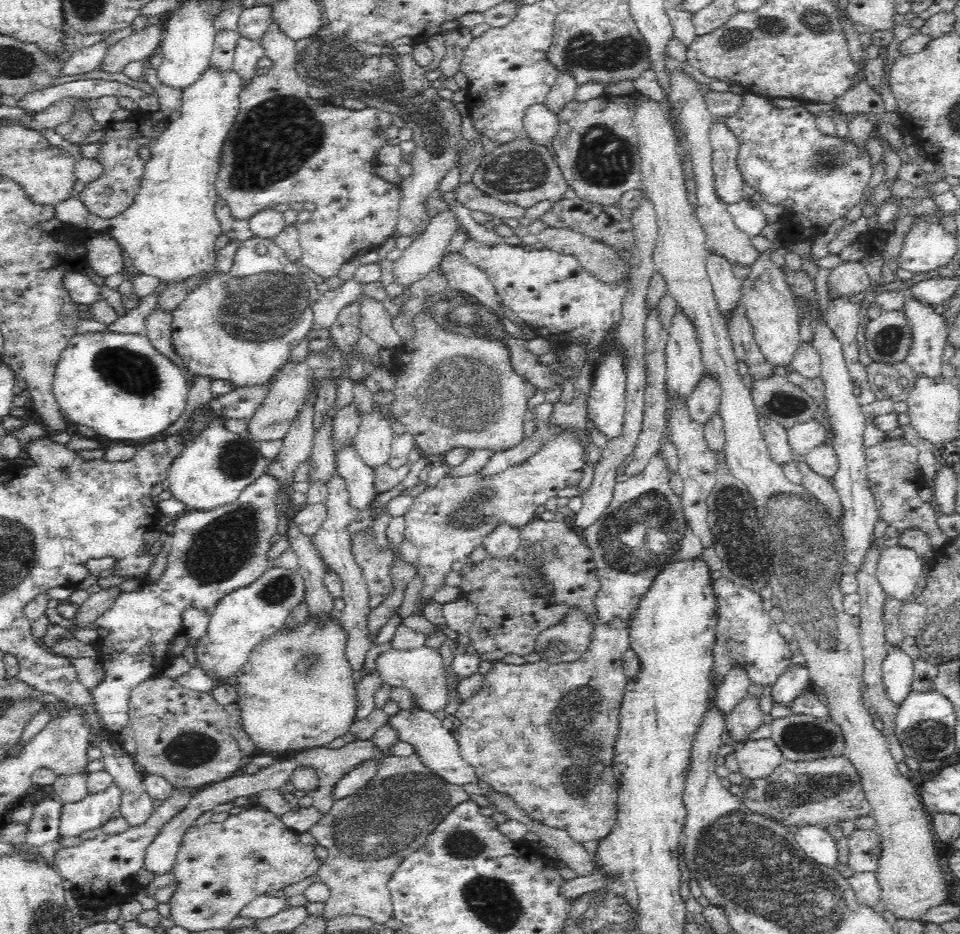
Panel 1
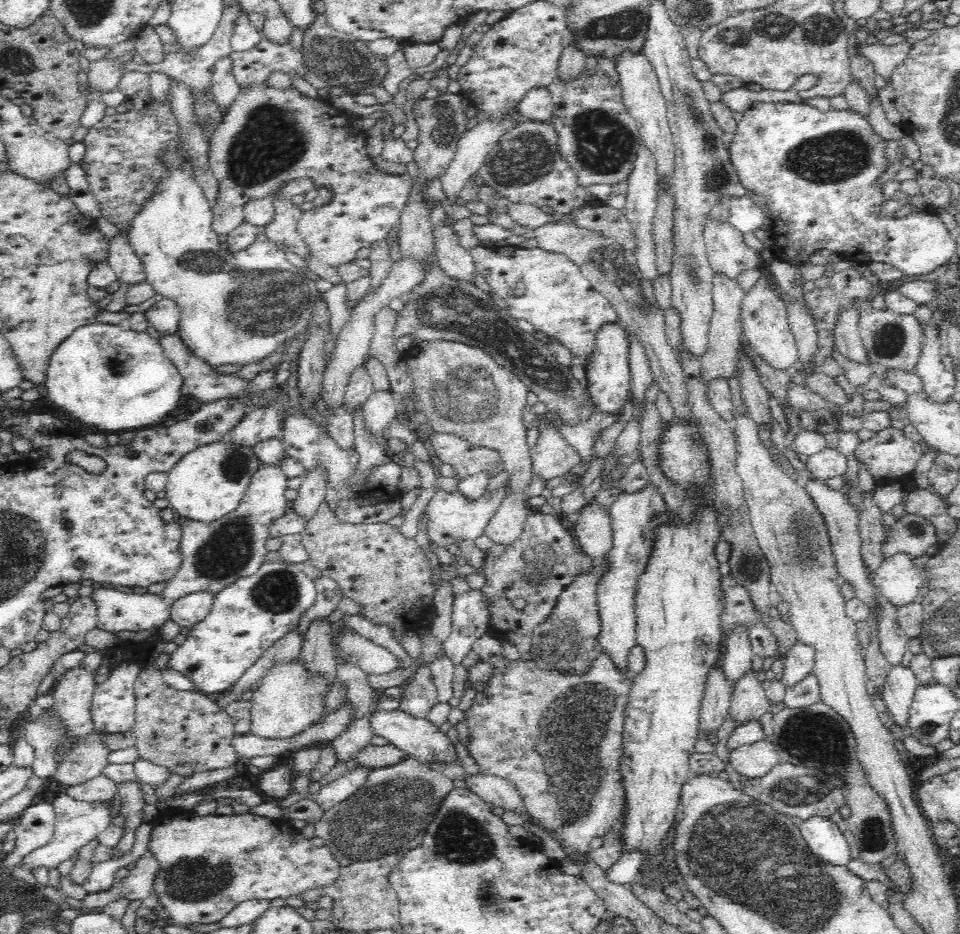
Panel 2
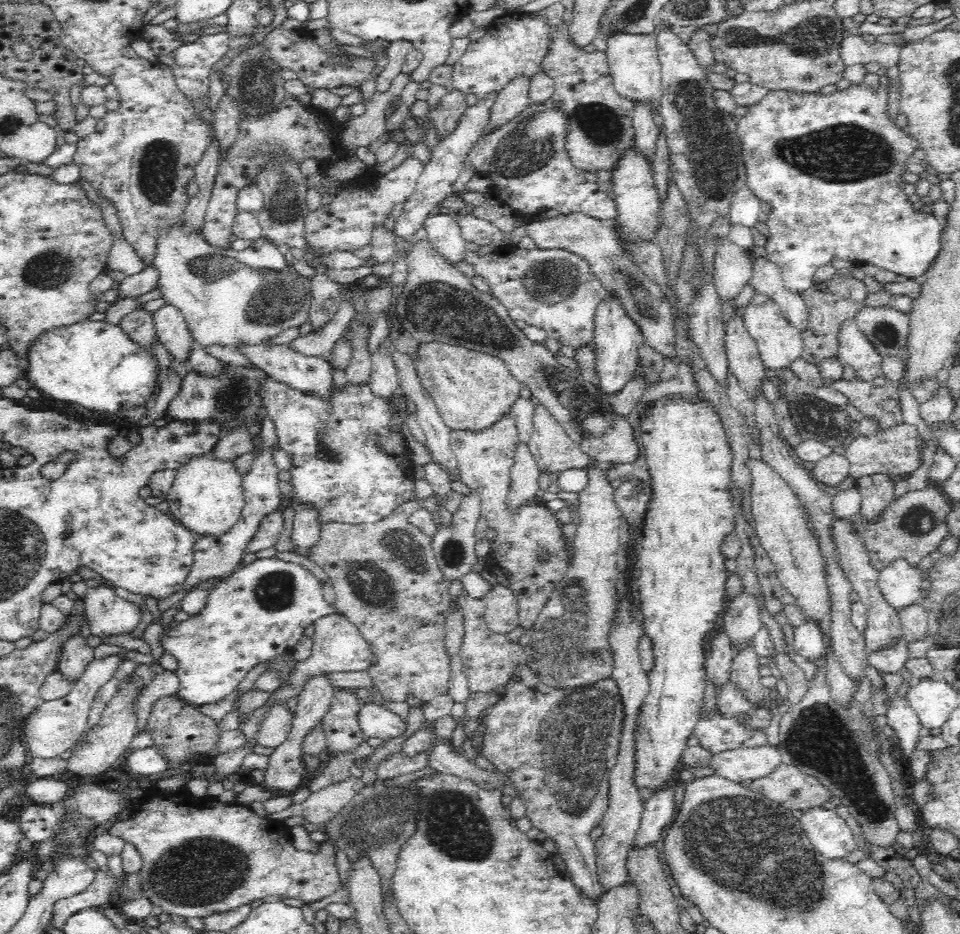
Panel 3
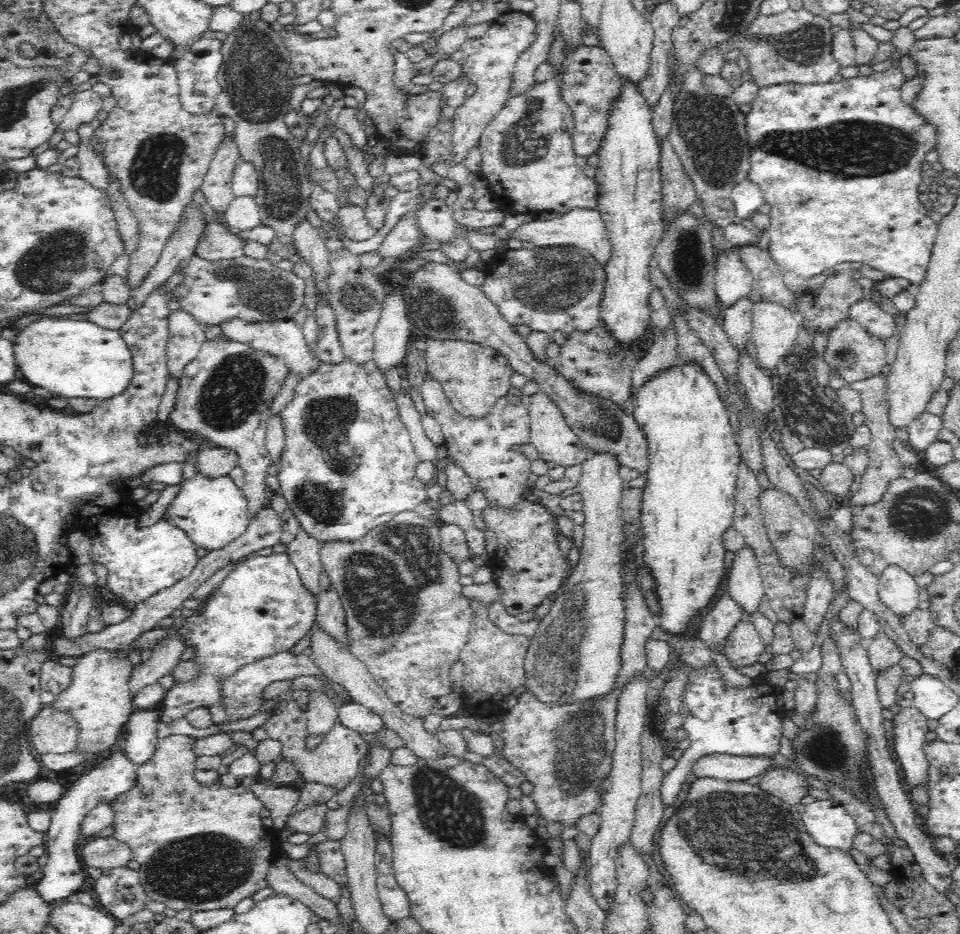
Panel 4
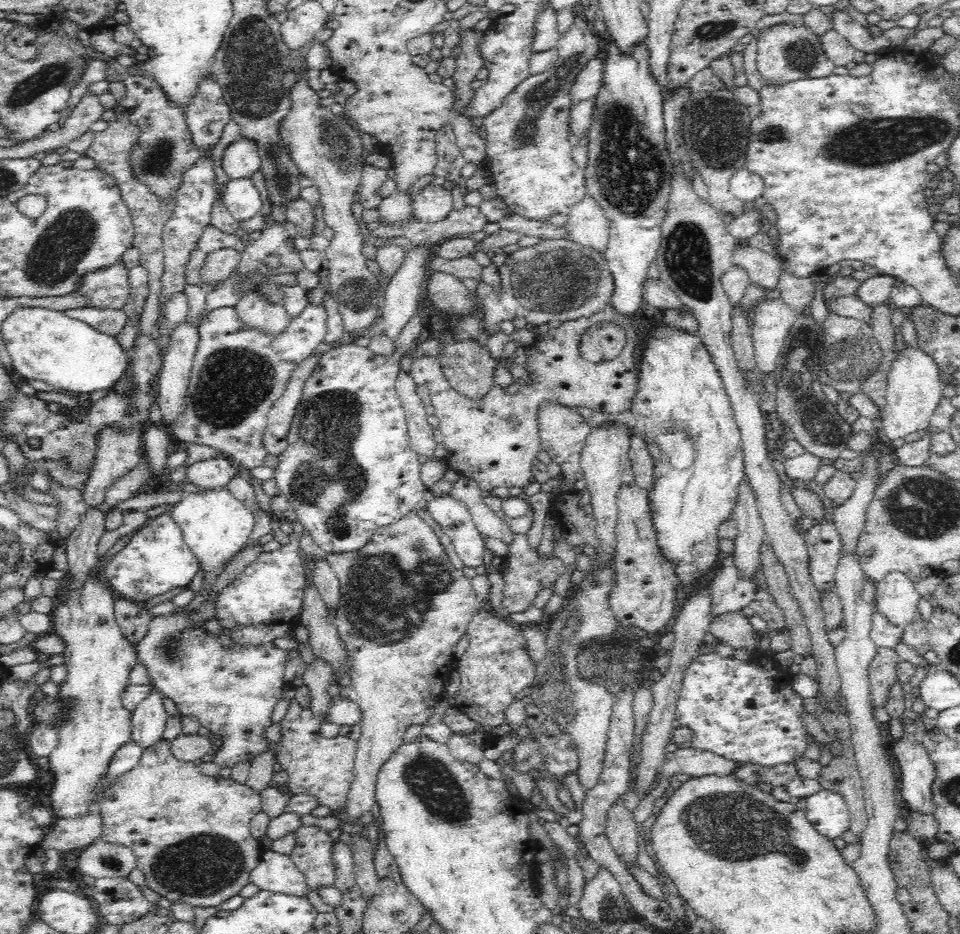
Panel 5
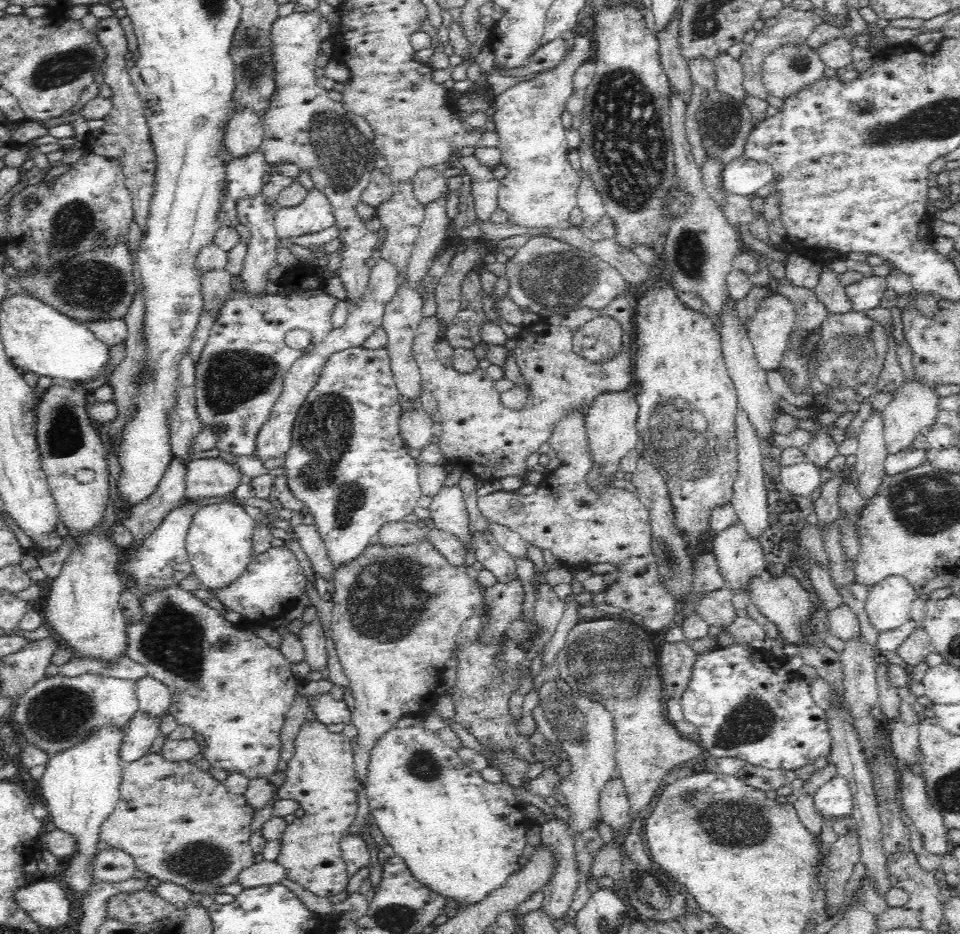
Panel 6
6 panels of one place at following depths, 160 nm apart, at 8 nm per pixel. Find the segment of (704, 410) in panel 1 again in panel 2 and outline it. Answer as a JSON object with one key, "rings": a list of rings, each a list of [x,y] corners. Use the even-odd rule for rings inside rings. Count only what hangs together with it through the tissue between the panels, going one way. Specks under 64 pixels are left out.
{"rings":[[[720,272],[714,273],[712,278],[713,314],[709,324],[709,344],[706,354],[700,359],[699,380],[706,390],[716,380],[726,380],[734,376],[736,364],[739,363],[740,340],[742,323],[740,314],[746,292],[740,288],[736,279],[729,278]]]}

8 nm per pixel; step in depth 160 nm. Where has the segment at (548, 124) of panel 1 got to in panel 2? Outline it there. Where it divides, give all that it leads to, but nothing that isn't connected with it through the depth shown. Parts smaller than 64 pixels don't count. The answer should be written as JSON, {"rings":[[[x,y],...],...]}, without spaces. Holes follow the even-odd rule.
{"rings":[[[534,88],[520,101],[517,112],[521,116],[521,121],[551,122],[554,112],[554,101],[547,88]]]}

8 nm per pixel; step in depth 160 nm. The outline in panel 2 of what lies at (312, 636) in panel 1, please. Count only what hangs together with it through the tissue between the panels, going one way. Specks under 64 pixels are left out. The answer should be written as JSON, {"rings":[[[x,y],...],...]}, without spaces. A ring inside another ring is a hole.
{"rings":[[[300,655],[291,659],[276,659],[257,684],[250,700],[249,730],[256,737],[268,740],[289,739],[319,724],[322,716],[328,717],[326,698],[332,686],[322,673],[308,669]]]}

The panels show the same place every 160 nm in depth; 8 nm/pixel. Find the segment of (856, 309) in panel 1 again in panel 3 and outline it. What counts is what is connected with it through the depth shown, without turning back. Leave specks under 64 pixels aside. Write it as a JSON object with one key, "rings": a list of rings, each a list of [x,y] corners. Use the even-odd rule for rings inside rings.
{"rings":[[[855,319],[842,321],[837,359],[842,366],[843,364],[854,366],[860,375],[860,381],[870,382],[882,374],[882,357],[860,332]]]}

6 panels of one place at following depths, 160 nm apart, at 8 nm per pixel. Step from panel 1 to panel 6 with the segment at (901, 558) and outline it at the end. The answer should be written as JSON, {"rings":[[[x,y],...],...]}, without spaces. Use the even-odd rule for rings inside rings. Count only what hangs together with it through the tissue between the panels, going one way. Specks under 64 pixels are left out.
{"rings":[[[889,576],[871,586],[865,600],[866,614],[876,629],[900,628],[911,620],[910,606],[918,596],[904,576]]]}

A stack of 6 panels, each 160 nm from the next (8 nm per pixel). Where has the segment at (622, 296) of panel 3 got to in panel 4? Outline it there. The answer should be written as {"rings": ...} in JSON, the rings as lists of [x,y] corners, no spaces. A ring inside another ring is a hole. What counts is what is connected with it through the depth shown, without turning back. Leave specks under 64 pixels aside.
{"rings":[[[573,209],[554,220],[534,220],[524,224],[519,230],[510,233],[510,239],[532,242],[535,248],[543,247],[576,247],[580,251],[590,253],[600,267],[605,268],[611,256],[612,244],[608,239],[606,224],[602,221],[599,211]]]}

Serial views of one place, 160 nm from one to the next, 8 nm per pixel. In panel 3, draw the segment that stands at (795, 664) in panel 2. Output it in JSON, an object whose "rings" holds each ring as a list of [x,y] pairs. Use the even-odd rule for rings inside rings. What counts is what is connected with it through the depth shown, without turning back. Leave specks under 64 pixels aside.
{"rings":[[[804,622],[794,629],[793,638],[793,652],[816,665],[824,654],[824,639],[817,624]]]}

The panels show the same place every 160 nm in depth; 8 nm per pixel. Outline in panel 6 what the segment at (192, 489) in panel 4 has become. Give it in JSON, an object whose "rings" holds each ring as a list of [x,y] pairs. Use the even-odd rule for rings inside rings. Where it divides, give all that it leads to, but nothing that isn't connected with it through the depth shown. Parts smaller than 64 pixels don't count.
{"rings":[[[228,501],[198,505],[191,516],[185,540],[196,578],[211,589],[222,588],[236,580],[251,562],[251,538],[256,525],[252,516],[237,503]]]}

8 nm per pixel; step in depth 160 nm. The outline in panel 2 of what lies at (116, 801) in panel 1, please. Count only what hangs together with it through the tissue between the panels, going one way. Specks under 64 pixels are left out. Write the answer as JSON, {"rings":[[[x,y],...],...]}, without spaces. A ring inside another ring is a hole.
{"rings":[[[61,793],[53,798],[55,812],[55,832],[52,840],[46,846],[37,848],[34,852],[24,856],[20,862],[22,868],[34,870],[34,868],[52,868],[58,866],[62,861],[71,858],[78,849],[96,839],[112,821],[112,802],[111,801],[83,801],[76,800],[68,793]]]}

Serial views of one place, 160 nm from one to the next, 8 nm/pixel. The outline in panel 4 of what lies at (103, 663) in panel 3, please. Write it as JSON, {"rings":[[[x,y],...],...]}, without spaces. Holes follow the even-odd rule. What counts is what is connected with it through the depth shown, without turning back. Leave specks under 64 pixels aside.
{"rings":[[[285,552],[272,553],[267,556],[255,555],[241,562],[222,580],[220,586],[209,594],[207,601],[199,608],[197,614],[196,612],[186,612],[182,618],[176,618],[170,628],[156,627],[144,632],[140,638],[137,638],[124,650],[119,650],[117,654],[121,660],[129,660],[132,652],[151,651],[162,640],[166,640],[170,636],[179,636],[185,648],[194,650],[193,662],[197,664],[197,672],[199,673],[194,677],[194,680],[180,680],[168,690],[160,710],[161,722],[170,724],[185,718],[190,710],[206,708],[213,717],[214,725],[218,725],[227,722],[229,718],[223,683],[232,679],[238,670],[242,670],[248,664],[254,664],[254,662],[260,662],[260,660],[270,658],[280,652],[289,651],[298,640],[302,640],[308,632],[311,632],[317,610],[318,596],[312,592],[312,589],[308,589],[304,585],[298,569]],[[44,704],[42,710],[30,720],[26,737],[32,742],[34,752],[67,754],[79,744],[80,724],[71,710],[59,710]]]}

